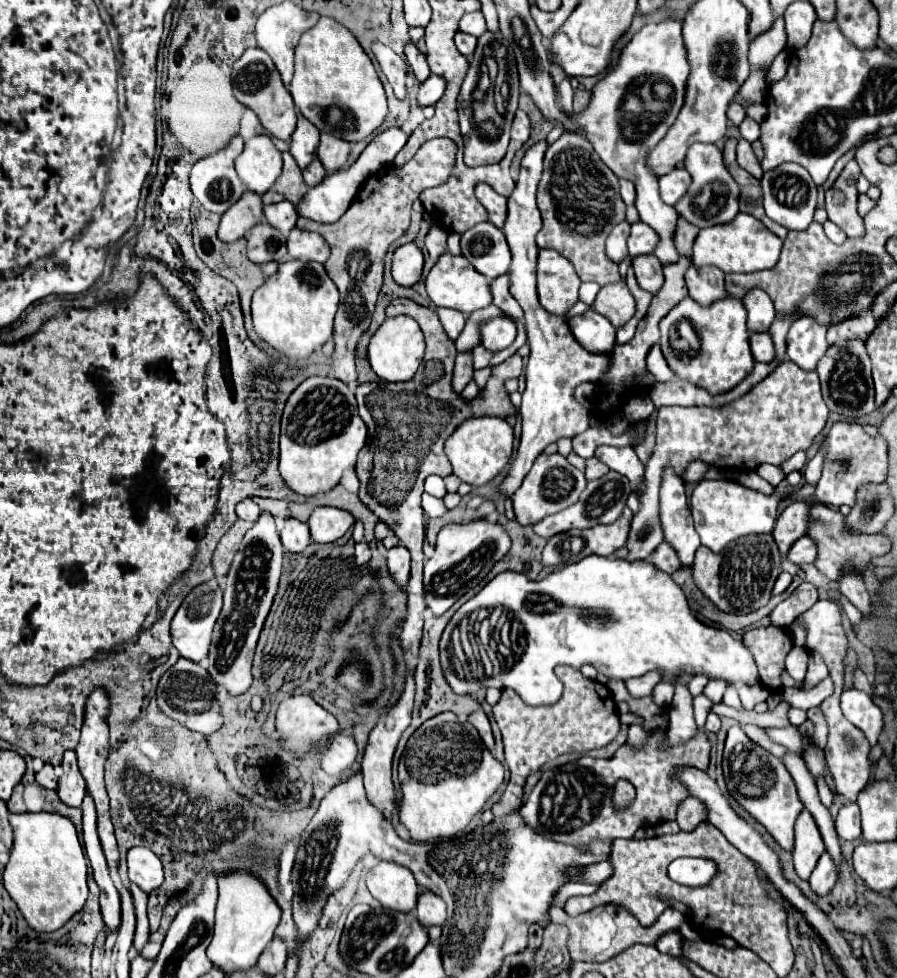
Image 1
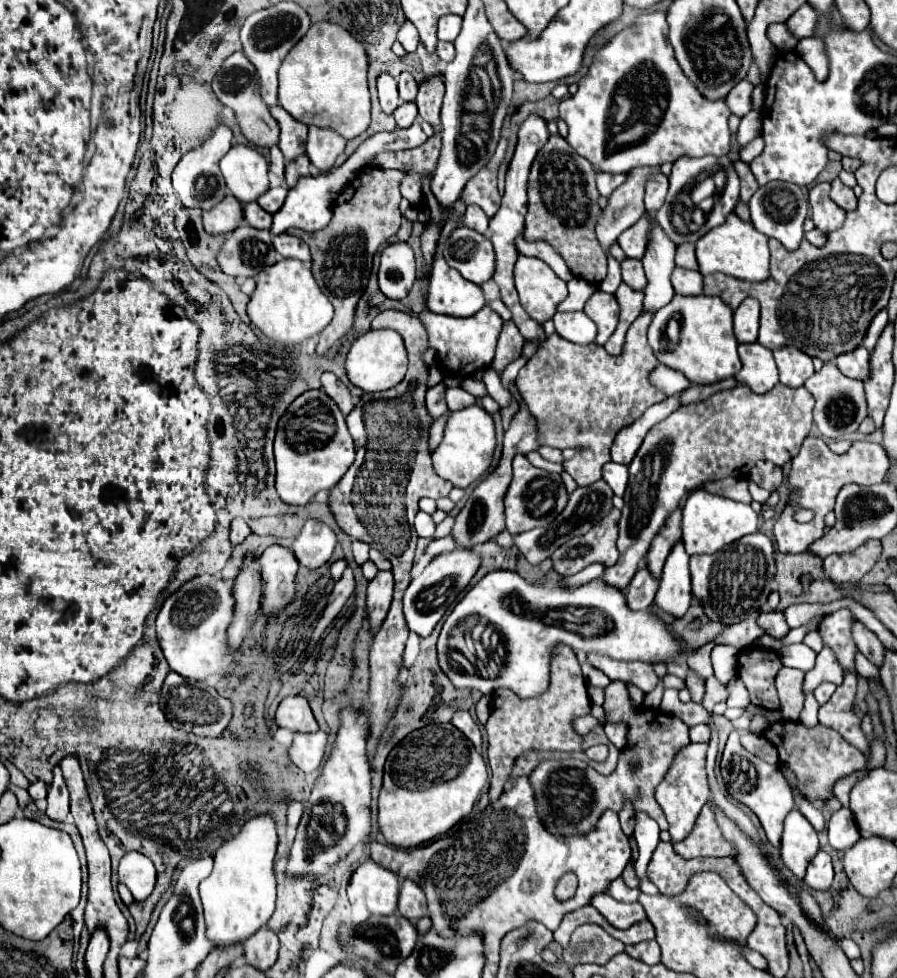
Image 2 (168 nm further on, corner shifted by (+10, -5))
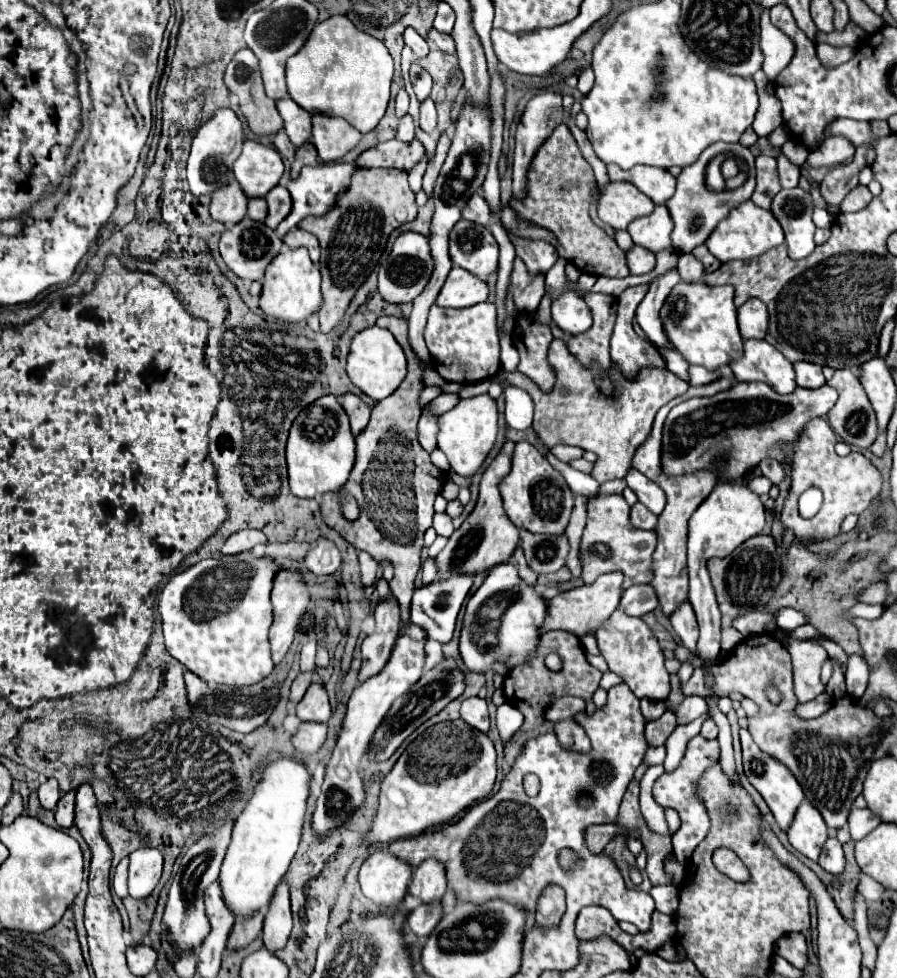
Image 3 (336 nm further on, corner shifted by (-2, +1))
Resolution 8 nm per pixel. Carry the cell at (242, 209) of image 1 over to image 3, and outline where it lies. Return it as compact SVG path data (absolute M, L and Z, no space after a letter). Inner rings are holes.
M232 182L230 186L224 186L222 190L216 190L212 194L210 216L226 226L234 226L246 216L246 204L248 204L248 198L242 192L240 184Z

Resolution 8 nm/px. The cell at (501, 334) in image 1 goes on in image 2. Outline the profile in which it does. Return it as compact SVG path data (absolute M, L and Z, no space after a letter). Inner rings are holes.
M484 306L480 312L476 312L474 316L468 316L468 318L434 314L428 310L420 312L418 318L422 320L422 326L428 332L428 348L436 350L438 366L444 372L466 378L492 364L496 342L498 342L500 330L502 330L502 318L498 314L494 314L488 306Z

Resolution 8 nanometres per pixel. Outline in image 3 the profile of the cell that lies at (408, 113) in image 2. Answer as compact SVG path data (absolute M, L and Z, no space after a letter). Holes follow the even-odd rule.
M406 114L406 116L400 118L400 126L398 126L398 134L396 134L396 138L400 138L402 142L410 142L410 140L414 138L414 130L416 130L416 126L414 126L414 118L412 118L410 114Z

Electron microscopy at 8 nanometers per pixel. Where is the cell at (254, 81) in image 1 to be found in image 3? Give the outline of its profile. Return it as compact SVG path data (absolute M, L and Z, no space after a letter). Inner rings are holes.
M244 48L240 52L236 52L236 56L232 58L232 62L226 66L226 74L224 74L224 84L226 88L238 96L240 100L240 110L244 114L244 118L248 120L248 126L254 134L258 136L274 136L278 130L282 130L284 122L276 110L276 102L272 98L266 96L264 92L264 84L262 84L262 76L260 76L260 66L258 66L258 58L252 54L250 48Z

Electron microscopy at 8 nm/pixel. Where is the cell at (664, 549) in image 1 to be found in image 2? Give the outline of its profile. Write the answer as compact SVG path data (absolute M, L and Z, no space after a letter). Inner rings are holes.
M646 568L638 570L634 574L634 578L630 580L628 588L626 588L626 604L630 610L648 610L650 604L654 602L656 590L658 590L658 580L654 580L650 576L650 572L646 572Z

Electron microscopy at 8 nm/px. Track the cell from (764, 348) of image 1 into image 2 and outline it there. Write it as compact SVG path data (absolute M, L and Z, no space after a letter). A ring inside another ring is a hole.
M738 344L742 370L734 376L738 384L746 384L754 394L764 394L778 384L778 368L768 348L754 344Z

